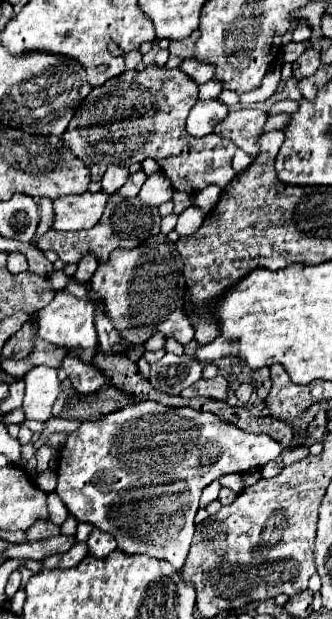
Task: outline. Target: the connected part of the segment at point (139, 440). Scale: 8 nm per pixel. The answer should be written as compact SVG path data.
M141 400L141 402L127 404L121 410L115 410L111 414L107 414L103 420L83 422L77 430L68 434L65 446L59 450L59 464L57 464L59 484L57 484L57 496L63 500L63 504L67 506L67 510L79 522L89 522L89 524L97 526L99 530L111 534L117 540L121 552L125 552L125 554L147 554L147 556L153 556L153 558L161 558L161 560L171 562L171 566L175 566L175 570L181 572L183 570L183 564L185 564L185 558L189 554L191 538L195 534L195 514L199 510L201 490L205 486L209 486L213 480L217 480L217 478L221 478L225 474L243 474L243 472L253 470L253 468L263 468L267 462L279 460L281 452L283 452L283 448L271 436L245 432L245 430L237 428L235 424L229 424L229 422L221 420L215 414L199 412L199 410L193 410L193 408L171 408L171 406L155 404L151 400Z

